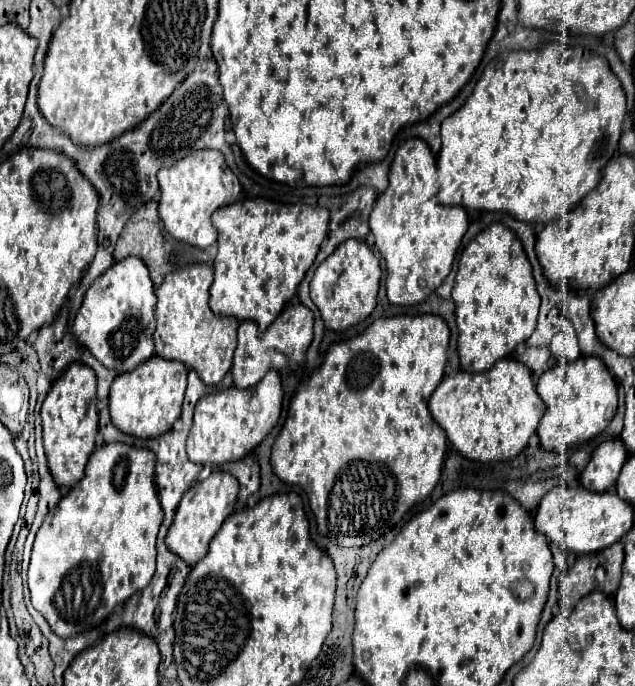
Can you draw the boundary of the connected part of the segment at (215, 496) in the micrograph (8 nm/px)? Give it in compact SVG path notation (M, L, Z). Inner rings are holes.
M214 471L208 479L192 485L188 493L184 493L174 521L166 533L166 545L172 553L184 559L190 567L196 565L208 553L208 543L224 523L224 519L234 511L234 503L238 497L238 479L224 471Z

